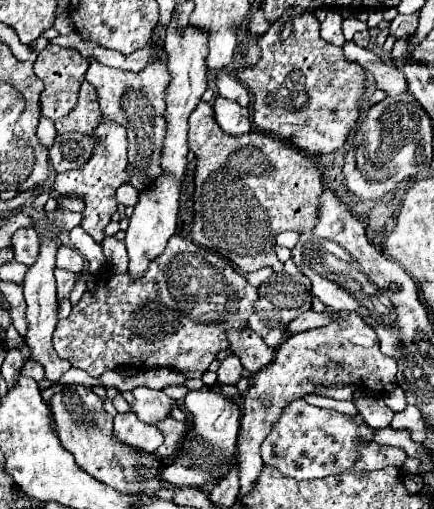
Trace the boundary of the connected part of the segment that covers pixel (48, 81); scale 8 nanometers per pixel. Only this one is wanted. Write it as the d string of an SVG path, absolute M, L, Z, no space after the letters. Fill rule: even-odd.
M47 45L39 53L37 61L33 63L33 69L35 69L35 75L45 85L45 89L41 93L41 117L49 117L49 119L57 121L65 113L69 113L71 107L75 107L75 101L77 101L77 95L79 95L79 87L81 87L81 83L85 79L87 67L89 67L89 61L85 61L73 49L63 49L59 45Z

